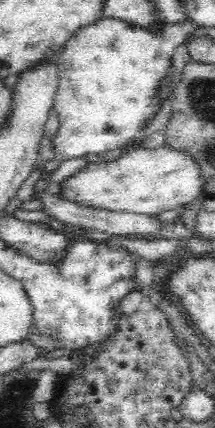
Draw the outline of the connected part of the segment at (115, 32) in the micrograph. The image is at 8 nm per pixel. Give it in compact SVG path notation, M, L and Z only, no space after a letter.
M107 17L92 26L80 28L55 59L59 78L53 109L60 119L54 139L56 157L63 160L82 159L88 154L103 154L135 142L166 100L163 89L164 84L171 80L173 51L185 43L195 30L195 24L190 21L186 24L167 24L161 32L154 33Z

